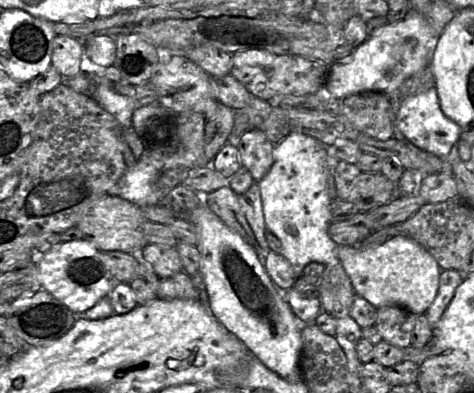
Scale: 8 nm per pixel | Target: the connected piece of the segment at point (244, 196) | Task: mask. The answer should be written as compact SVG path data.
M253 183L246 192L239 194L238 199L258 244L265 253L269 253L271 250L265 239L265 222L258 183Z

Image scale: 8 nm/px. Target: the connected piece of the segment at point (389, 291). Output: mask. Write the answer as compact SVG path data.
M394 235L372 247L343 245L338 249L338 257L355 294L376 308L394 305L423 315L438 293L442 269L432 255L411 237Z

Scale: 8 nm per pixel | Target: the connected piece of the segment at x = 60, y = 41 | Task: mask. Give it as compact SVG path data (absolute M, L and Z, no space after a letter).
M56 35L53 40L51 65L64 78L71 78L80 72L84 57L83 43L68 35Z

